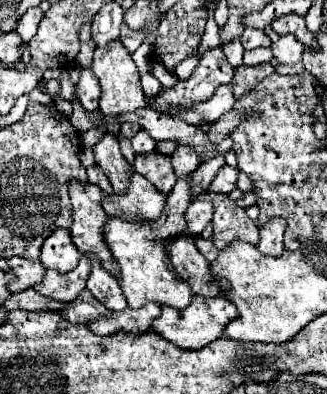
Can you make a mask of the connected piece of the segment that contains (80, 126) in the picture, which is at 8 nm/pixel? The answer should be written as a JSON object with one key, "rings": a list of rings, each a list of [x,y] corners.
{"rings":[[[78,99],[72,100],[72,106],[73,112],[69,120],[80,134],[92,129],[94,122],[96,124],[102,123],[102,118],[98,113],[95,112],[91,117],[86,115]]]}

